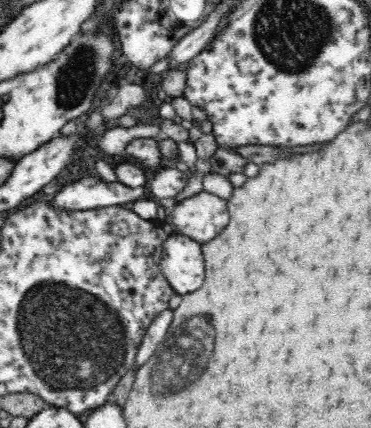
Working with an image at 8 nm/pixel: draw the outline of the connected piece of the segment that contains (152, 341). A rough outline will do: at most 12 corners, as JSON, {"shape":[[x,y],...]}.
{"shape":[[173,310],[161,311],[144,334],[136,367],[157,353],[172,320]]}

